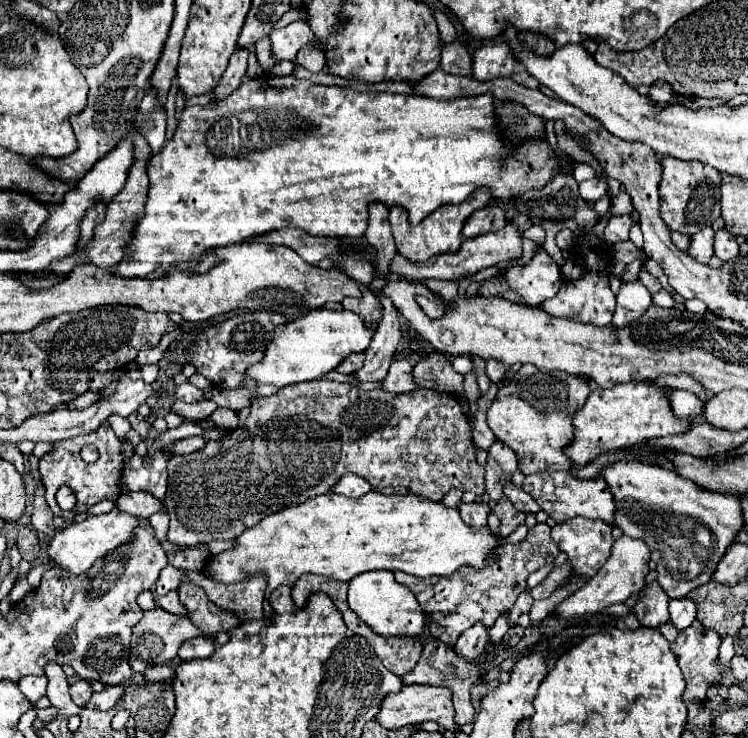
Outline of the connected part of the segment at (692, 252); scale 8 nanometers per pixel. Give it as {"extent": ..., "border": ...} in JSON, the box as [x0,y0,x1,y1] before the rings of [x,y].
{"extent":[688,227,714,263],"border":[[[704,227],[700,229],[698,233],[694,233],[690,237],[690,249],[688,249],[688,255],[700,263],[708,263],[710,257],[714,255],[712,251],[712,237],[714,237],[714,231],[712,227]]]}

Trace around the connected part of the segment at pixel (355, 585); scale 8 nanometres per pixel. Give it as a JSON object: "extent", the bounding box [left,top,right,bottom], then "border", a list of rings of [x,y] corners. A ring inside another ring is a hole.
{"extent":[348,571,426,637],"border":[[[372,571],[354,577],[348,587],[348,605],[376,633],[384,637],[420,637],[426,629],[426,613],[420,609],[414,593],[394,579],[394,573]]]}

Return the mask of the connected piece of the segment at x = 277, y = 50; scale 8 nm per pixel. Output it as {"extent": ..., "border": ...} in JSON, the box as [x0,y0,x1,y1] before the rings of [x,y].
{"extent":[270,21,316,61],"border":[[[294,21],[278,31],[270,33],[272,51],[278,61],[296,61],[304,45],[316,45],[316,37],[306,21]]]}

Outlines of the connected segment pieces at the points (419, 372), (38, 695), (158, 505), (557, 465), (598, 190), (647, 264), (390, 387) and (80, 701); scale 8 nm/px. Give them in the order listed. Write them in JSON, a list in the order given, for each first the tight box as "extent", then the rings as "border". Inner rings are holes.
[{"extent":[414,353,464,393],"border":[[[432,353],[414,367],[414,383],[416,387],[434,387],[436,391],[458,393],[462,391],[464,377],[452,369],[450,359],[446,359],[442,353]],[[424,379],[434,381],[436,385],[424,385]]]},{"extent":[18,675,48,705],"border":[[[44,675],[42,677],[22,677],[18,681],[18,687],[28,697],[28,701],[32,705],[36,705],[46,695],[46,683],[48,683],[48,679]]]},{"extent":[116,491,162,517],"border":[[[136,491],[136,493],[122,493],[116,499],[116,507],[122,513],[130,513],[134,517],[150,517],[152,513],[162,509],[162,501],[158,501],[146,491]]]},{"extent":[488,365,590,475],"border":[[[522,365],[506,385],[498,385],[498,395],[488,407],[488,427],[498,441],[514,449],[524,475],[538,471],[568,471],[570,459],[562,449],[574,437],[572,415],[586,403],[588,395],[590,387],[580,377],[564,371],[546,373],[534,365]]]},{"extent":[579,173,608,202],"border":[[[604,173],[592,177],[590,180],[583,181],[579,184],[581,197],[587,202],[596,202],[602,195],[608,193],[608,177]]]},{"extent":[644,257,670,289],"border":[[[650,257],[644,261],[644,269],[646,269],[652,277],[656,277],[656,279],[662,283],[662,287],[664,287],[664,289],[668,289],[668,287],[670,287],[670,283],[668,283],[668,279],[666,279],[664,271],[662,271],[662,269],[660,269],[660,265],[658,265],[656,261],[652,261]]]},{"extent":[380,359,414,393],"border":[[[396,359],[390,365],[388,375],[384,377],[384,383],[380,381],[380,387],[390,393],[406,393],[414,389],[412,383],[412,363],[406,359]]]},{"extent":[70,679,92,707],"border":[[[78,679],[76,683],[72,683],[72,685],[70,685],[72,701],[74,701],[76,705],[84,707],[84,705],[86,705],[86,701],[88,701],[88,689],[92,689],[88,681],[80,681],[80,679]]]}]

